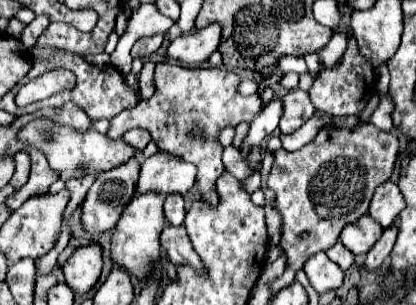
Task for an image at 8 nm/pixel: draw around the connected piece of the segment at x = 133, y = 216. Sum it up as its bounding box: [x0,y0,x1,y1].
[111,191,165,281]

